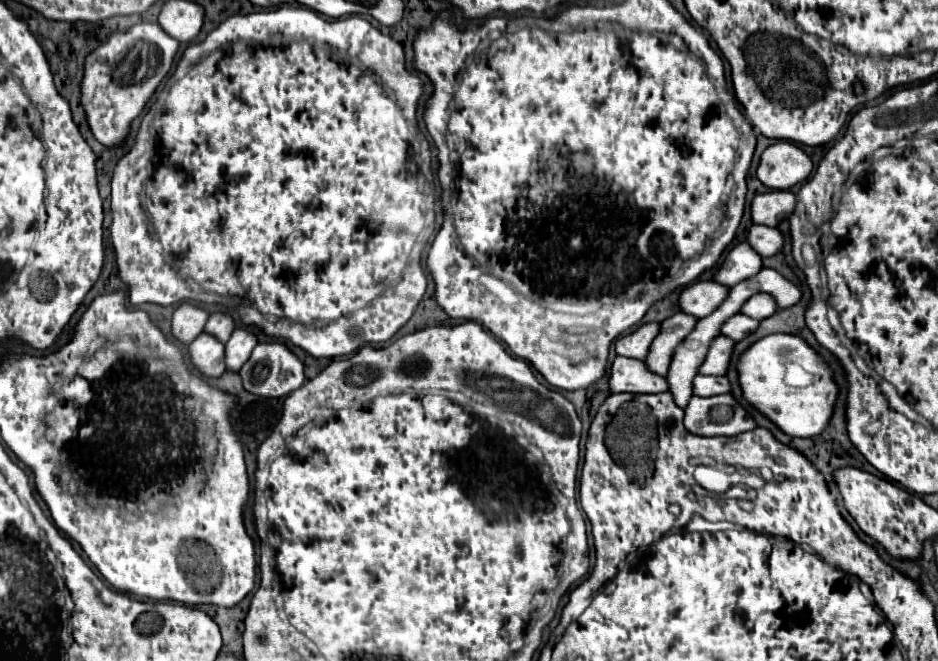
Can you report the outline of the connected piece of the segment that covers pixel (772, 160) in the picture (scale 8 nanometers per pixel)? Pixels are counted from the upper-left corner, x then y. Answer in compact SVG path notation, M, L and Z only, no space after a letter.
M776 142L768 146L756 168L756 178L772 190L788 190L804 182L812 172L810 158L792 142Z

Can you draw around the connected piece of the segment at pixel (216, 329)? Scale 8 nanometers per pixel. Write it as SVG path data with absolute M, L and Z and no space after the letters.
M216 312L216 314L212 314L212 316L208 318L208 322L206 322L206 326L204 326L202 332L214 336L218 342L224 344L224 342L230 338L232 330L234 330L234 320L232 320L228 314Z

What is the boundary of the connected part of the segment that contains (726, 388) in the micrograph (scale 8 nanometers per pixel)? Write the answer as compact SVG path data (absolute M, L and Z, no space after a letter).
M696 376L692 388L696 396L718 396L730 392L730 382L726 376Z

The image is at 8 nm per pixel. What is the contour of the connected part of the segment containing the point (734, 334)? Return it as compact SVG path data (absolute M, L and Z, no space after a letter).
M734 314L730 316L722 328L720 328L720 334L722 336L728 336L728 338L734 338L734 340L742 340L744 336L748 336L750 332L754 332L758 328L758 322L748 318L748 316L742 316L742 314Z

